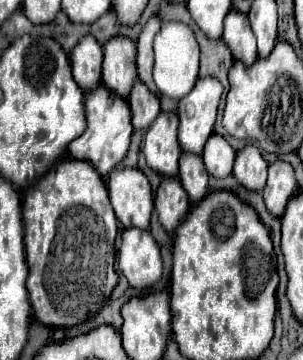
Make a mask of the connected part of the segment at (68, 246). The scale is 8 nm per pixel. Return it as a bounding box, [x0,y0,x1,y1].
[22,158,118,328]

